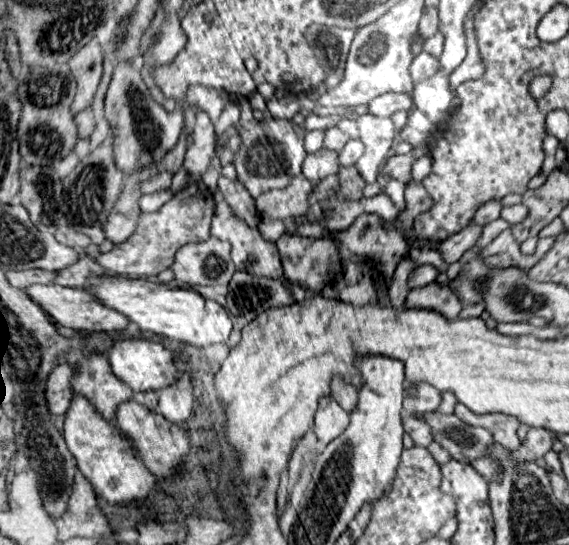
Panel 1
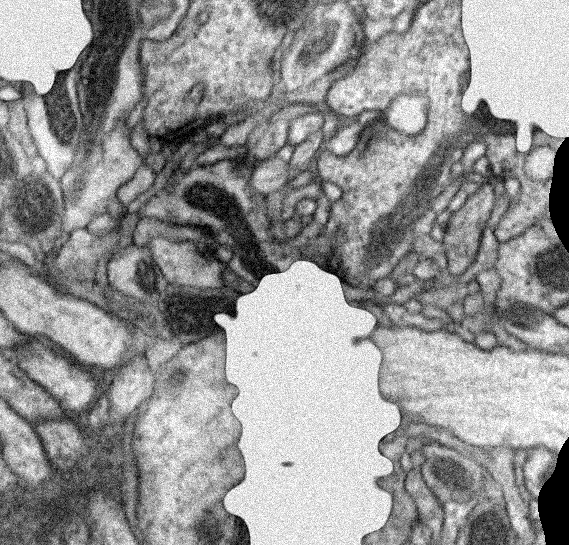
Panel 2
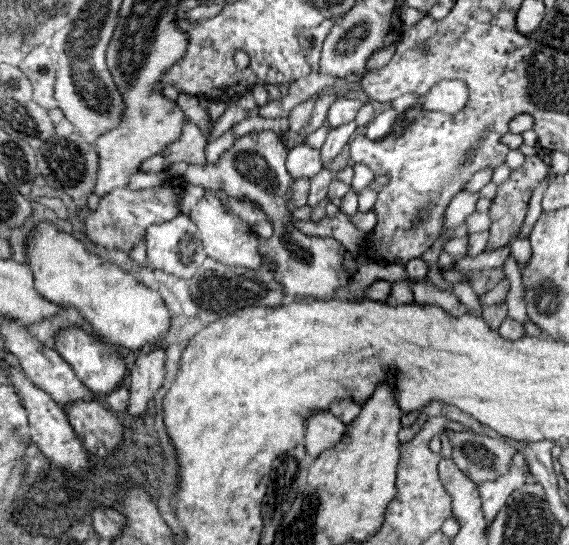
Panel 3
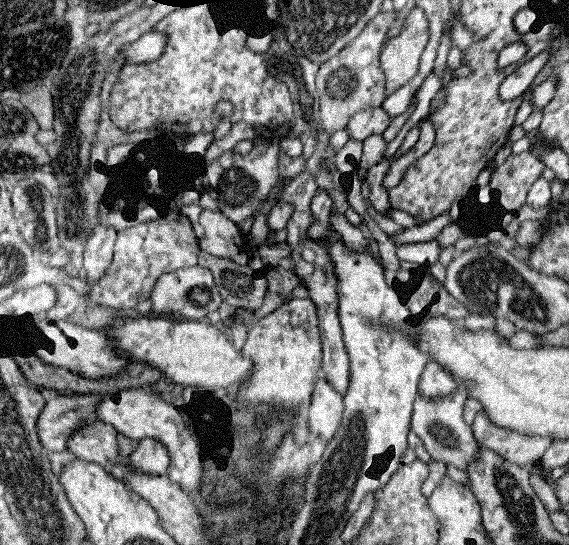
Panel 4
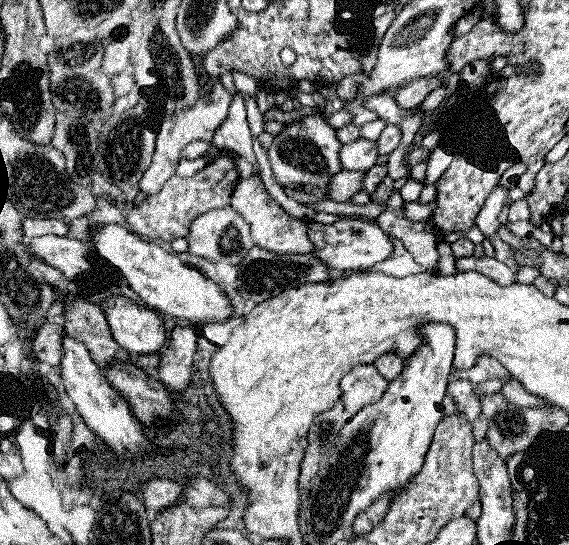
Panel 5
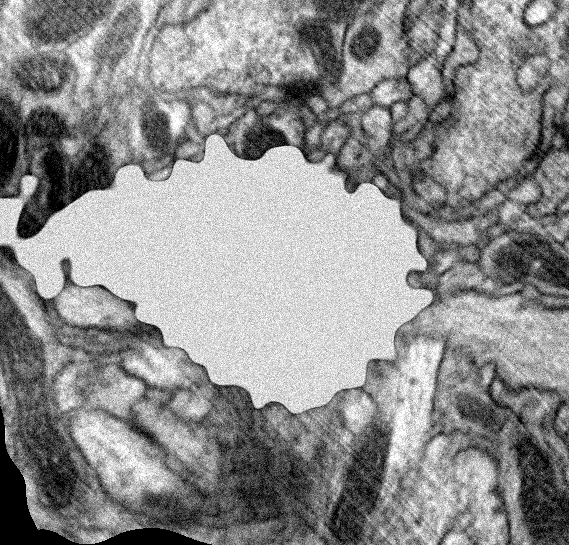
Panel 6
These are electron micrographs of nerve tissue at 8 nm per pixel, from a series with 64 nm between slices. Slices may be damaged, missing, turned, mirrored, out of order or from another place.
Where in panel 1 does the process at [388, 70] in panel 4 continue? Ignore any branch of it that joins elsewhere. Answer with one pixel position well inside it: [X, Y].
[434, 46]

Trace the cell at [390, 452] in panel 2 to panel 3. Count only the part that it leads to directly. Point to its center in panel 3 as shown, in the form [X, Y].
[419, 509]

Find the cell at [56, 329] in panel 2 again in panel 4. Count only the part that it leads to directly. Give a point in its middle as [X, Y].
[192, 352]

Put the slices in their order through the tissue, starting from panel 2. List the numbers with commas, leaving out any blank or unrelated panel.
2, 3, 5, 1, 6, 4

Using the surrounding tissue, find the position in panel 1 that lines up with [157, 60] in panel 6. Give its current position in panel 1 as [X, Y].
[154, 59]

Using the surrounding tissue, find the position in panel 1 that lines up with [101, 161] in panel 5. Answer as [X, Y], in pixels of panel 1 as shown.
[66, 210]

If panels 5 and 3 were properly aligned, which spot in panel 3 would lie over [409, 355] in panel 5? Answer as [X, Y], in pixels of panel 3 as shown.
[359, 392]

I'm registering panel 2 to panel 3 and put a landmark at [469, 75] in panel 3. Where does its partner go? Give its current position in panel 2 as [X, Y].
[428, 94]

